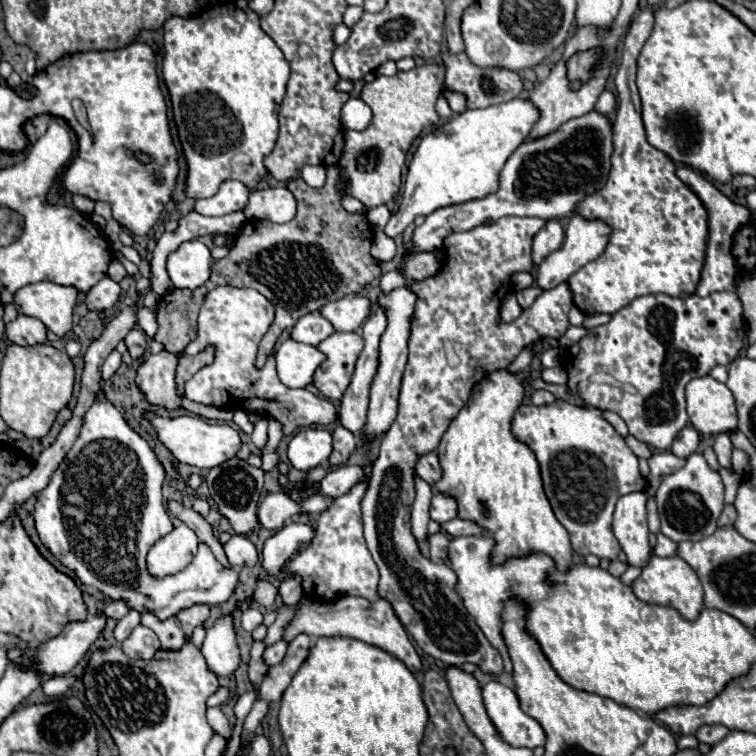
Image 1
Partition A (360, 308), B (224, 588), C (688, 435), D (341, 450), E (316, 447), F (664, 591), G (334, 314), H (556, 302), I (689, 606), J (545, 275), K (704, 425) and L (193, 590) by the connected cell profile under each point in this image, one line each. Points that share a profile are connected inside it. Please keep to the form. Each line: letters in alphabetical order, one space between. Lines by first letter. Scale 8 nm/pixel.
A G
B L
C
D
E
F I
H
J
K

